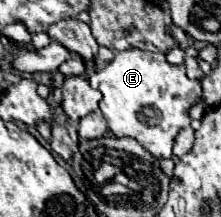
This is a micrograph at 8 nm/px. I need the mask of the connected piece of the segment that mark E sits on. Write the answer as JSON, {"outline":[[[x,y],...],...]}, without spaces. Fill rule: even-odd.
{"outline":[[[138,48],[132,50],[124,50],[124,52],[116,52],[114,60],[110,60],[102,70],[96,70],[90,74],[88,78],[90,86],[102,92],[102,100],[100,100],[100,110],[110,126],[110,130],[118,136],[130,136],[136,138],[152,156],[156,158],[172,158],[172,146],[174,146],[174,138],[178,136],[178,132],[182,128],[186,128],[190,124],[190,116],[188,116],[188,108],[198,102],[198,98],[202,96],[202,86],[200,80],[190,80],[186,76],[186,68],[184,66],[174,66],[166,60],[166,56],[162,52],[144,52]]]}

